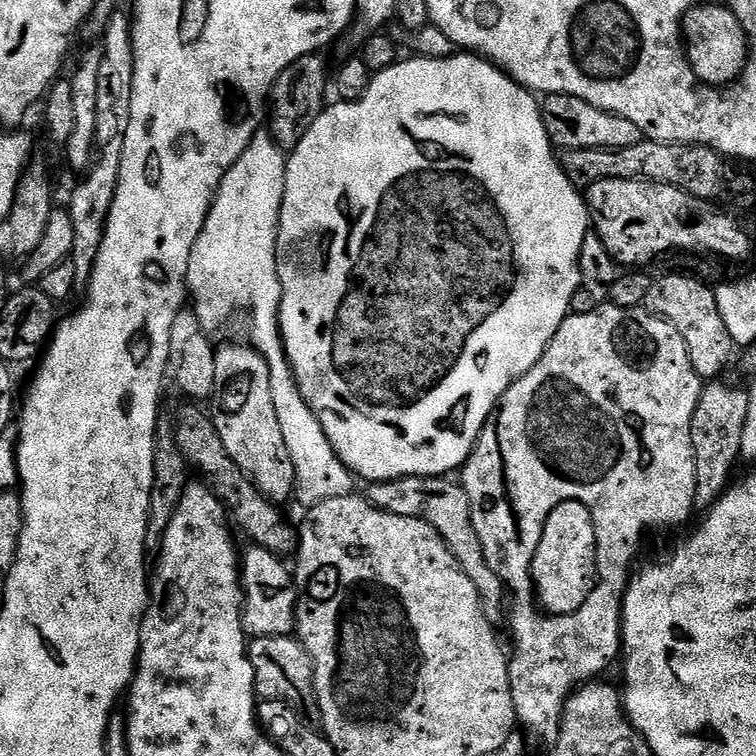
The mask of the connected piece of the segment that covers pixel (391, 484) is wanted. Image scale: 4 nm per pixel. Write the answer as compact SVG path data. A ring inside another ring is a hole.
M407 476L397 480L382 480L369 487L372 489L366 492L366 498L378 510L399 516L413 516L434 526L434 530L438 530L454 558L458 558L462 570L466 570L466 578L474 582L488 619L493 622L499 621L499 616L501 615L501 619L506 612L505 586L498 574L490 570L486 554L482 554L482 542L478 542L478 534L474 530L468 495L459 483L451 484L450 481L451 479L443 476Z

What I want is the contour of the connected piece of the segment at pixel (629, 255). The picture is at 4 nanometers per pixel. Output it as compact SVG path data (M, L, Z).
M603 180L586 189L586 203L591 227L620 266L648 266L644 264L650 263L655 256L676 251L693 252L696 256L721 256L724 260L744 260L752 252L751 234L730 213L674 186L649 180Z

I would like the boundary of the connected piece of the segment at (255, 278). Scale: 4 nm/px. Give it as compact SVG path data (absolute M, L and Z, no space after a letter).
M271 131L257 132L242 158L226 170L212 199L202 234L198 234L194 250L190 250L188 296L191 311L209 334L216 334L219 328L226 327L231 316L248 312L247 339L270 366L274 410L282 425L282 438L286 438L286 450L290 450L290 458L294 458L294 500L301 504L301 509L307 510L318 502L326 502L326 498L353 495L354 477L338 458L334 446L330 446L330 438L326 438L318 418L304 401L284 353L284 339L280 337L282 282L276 265L276 239L287 173L285 149L276 145Z

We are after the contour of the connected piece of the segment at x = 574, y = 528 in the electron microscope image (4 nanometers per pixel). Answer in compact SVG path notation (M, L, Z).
M577 500L562 502L546 518L542 542L532 563L532 586L539 607L550 616L569 616L590 598L596 588L596 527L592 511Z

